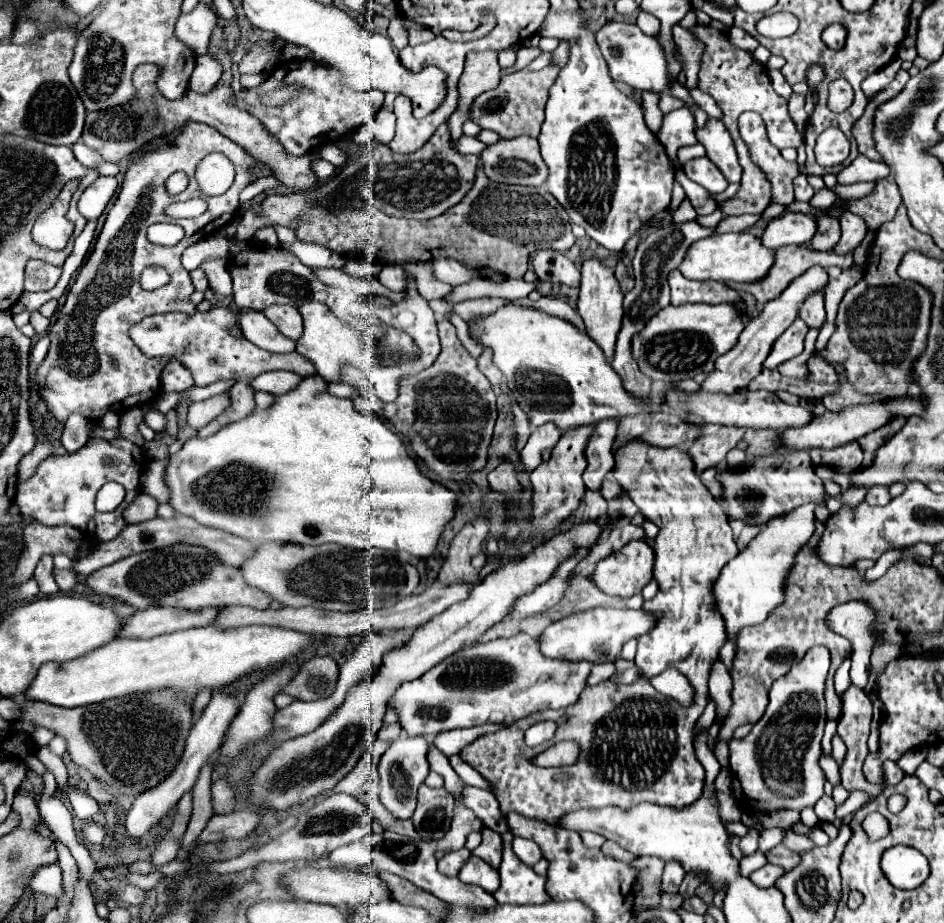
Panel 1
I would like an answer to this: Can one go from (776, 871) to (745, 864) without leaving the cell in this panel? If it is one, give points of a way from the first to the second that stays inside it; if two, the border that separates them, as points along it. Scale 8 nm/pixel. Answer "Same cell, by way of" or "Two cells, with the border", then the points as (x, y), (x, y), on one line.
Two cells, with the border (750, 877), (750, 874), (752, 874), (754, 870), (758, 870), (758, 868), (762, 868), (762, 866), (765, 866), (769, 863)

